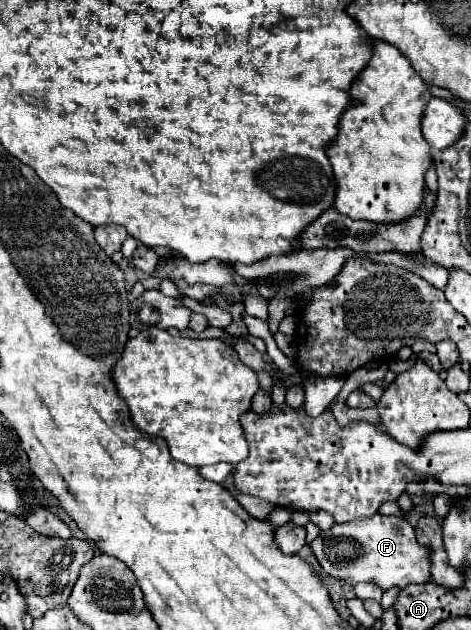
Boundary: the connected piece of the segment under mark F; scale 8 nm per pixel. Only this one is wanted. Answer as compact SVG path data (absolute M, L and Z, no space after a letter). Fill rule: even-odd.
M376 513L360 521L334 525L328 531L320 531L310 547L328 575L350 585L360 581L374 581L380 589L388 591L396 585L406 587L410 583L430 581L430 549L416 541L414 527L398 515L386 517Z

